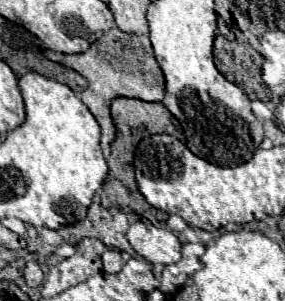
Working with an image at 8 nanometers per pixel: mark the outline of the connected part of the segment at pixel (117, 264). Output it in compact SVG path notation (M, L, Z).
M107 250L107 252L103 254L103 270L105 270L107 274L117 274L117 272L123 268L123 264L125 264L125 260L121 258L119 252Z

